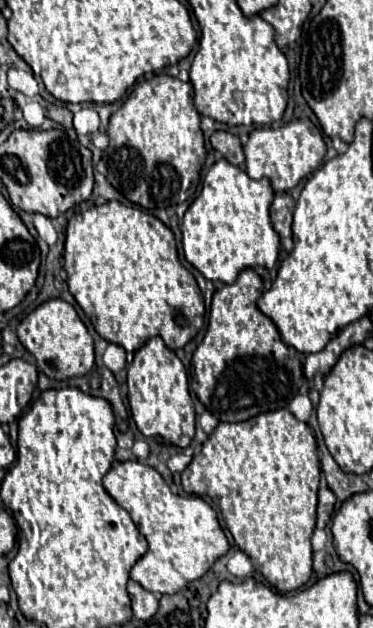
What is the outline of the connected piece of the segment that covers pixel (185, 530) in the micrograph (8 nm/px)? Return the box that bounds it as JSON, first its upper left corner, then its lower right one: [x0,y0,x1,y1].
[104,460,228,594]

